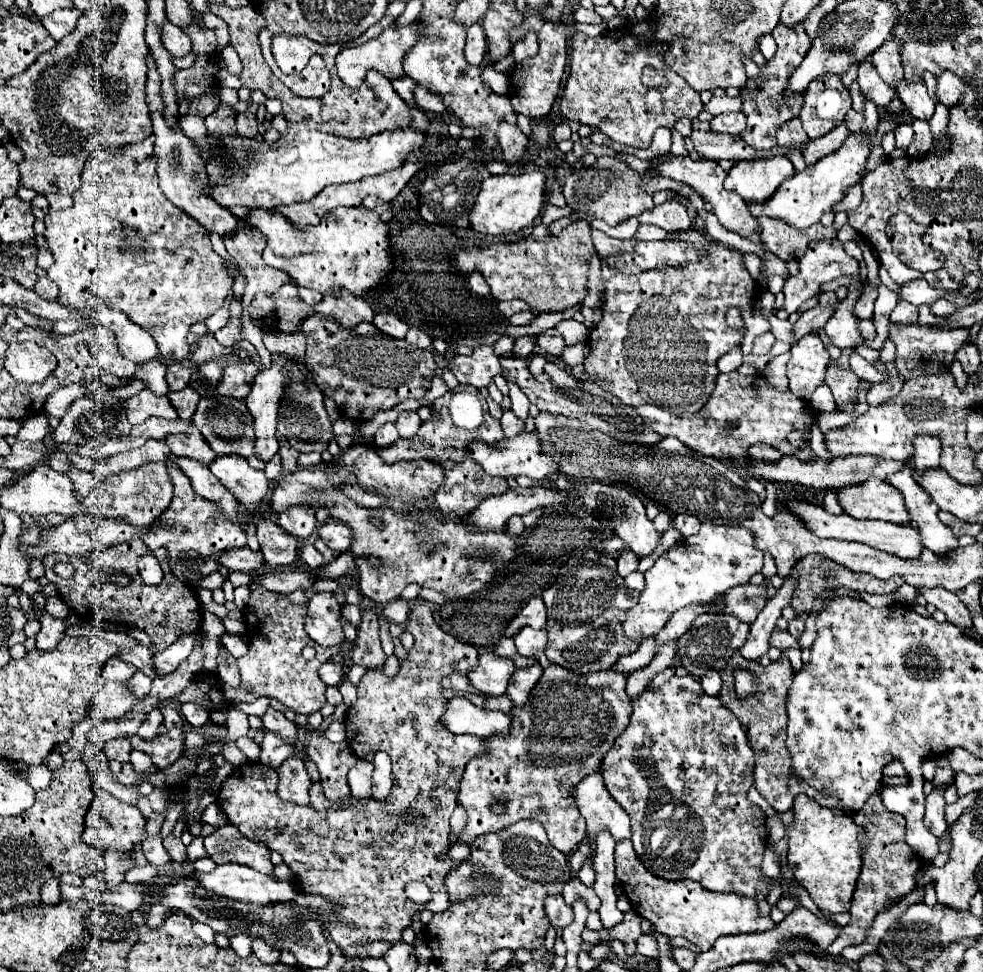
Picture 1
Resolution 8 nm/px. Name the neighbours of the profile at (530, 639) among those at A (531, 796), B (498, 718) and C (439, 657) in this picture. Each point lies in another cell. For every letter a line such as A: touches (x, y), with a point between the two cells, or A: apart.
A: touches (542, 666)
B: apart
C: apart

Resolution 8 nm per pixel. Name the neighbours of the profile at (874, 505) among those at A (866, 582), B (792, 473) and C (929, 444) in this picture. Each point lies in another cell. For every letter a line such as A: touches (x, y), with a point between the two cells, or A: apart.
A: apart
B: touches (862, 482)
C: apart

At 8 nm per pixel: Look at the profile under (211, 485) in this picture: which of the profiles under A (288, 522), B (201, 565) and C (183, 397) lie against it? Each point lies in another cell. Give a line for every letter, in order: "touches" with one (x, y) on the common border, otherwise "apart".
A: apart
B: touches (197, 493)
C: apart

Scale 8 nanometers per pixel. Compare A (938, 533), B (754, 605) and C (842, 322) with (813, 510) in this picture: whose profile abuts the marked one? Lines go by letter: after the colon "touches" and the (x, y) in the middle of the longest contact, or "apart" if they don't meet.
A: touches (920, 537)
B: apart
C: apart

